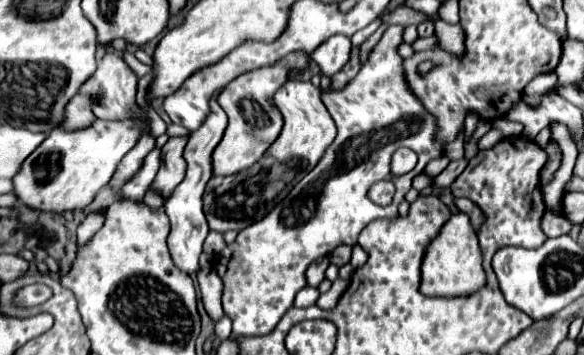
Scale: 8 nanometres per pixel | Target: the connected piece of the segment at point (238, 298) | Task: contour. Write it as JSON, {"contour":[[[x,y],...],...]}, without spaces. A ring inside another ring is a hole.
{"contour":[[[389,26],[379,40],[379,44],[369,54],[367,64],[359,70],[359,74],[341,90],[341,92],[325,92],[323,104],[327,106],[331,118],[337,126],[337,136],[319,160],[319,164],[289,192],[285,200],[281,200],[263,220],[247,226],[243,232],[237,234],[237,240],[229,244],[217,258],[215,258],[215,270],[221,276],[225,288],[223,288],[223,310],[233,320],[235,334],[243,336],[263,336],[269,334],[277,322],[283,318],[283,314],[293,306],[295,294],[307,284],[305,282],[305,270],[311,262],[315,262],[321,256],[331,254],[341,244],[357,244],[359,232],[377,218],[395,218],[397,206],[403,200],[405,192],[411,188],[411,178],[423,172],[425,164],[433,158],[439,158],[443,152],[435,144],[433,134],[437,132],[437,126],[433,118],[421,110],[421,104],[413,98],[413,94],[407,90],[403,80],[403,58],[397,54],[397,46],[403,42],[401,38],[403,28],[401,26]],[[399,146],[409,146],[417,156],[417,166],[403,174],[395,176],[395,198],[389,206],[377,206],[367,198],[369,188],[373,182],[391,178],[391,156]]]}

